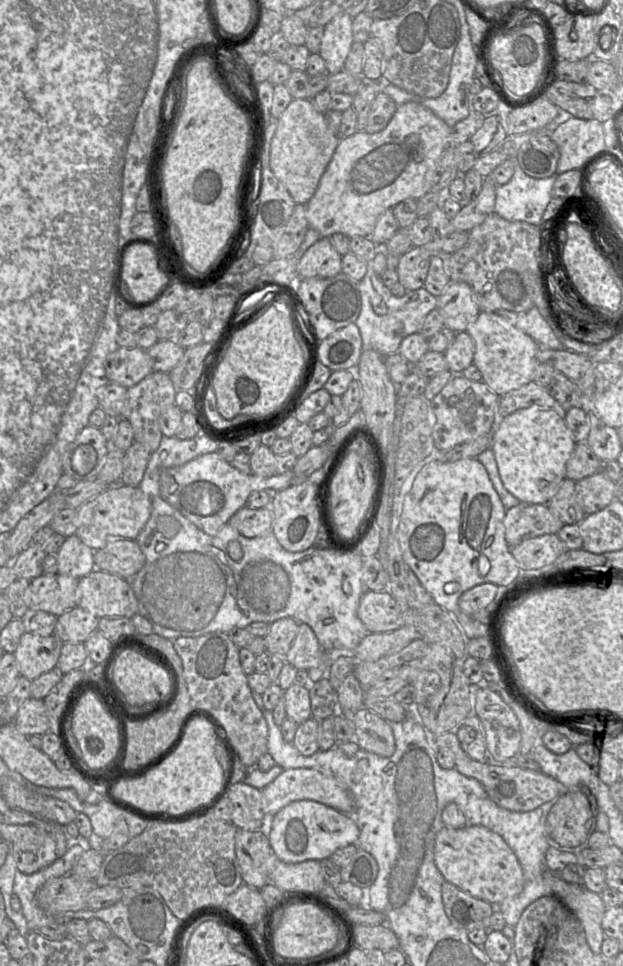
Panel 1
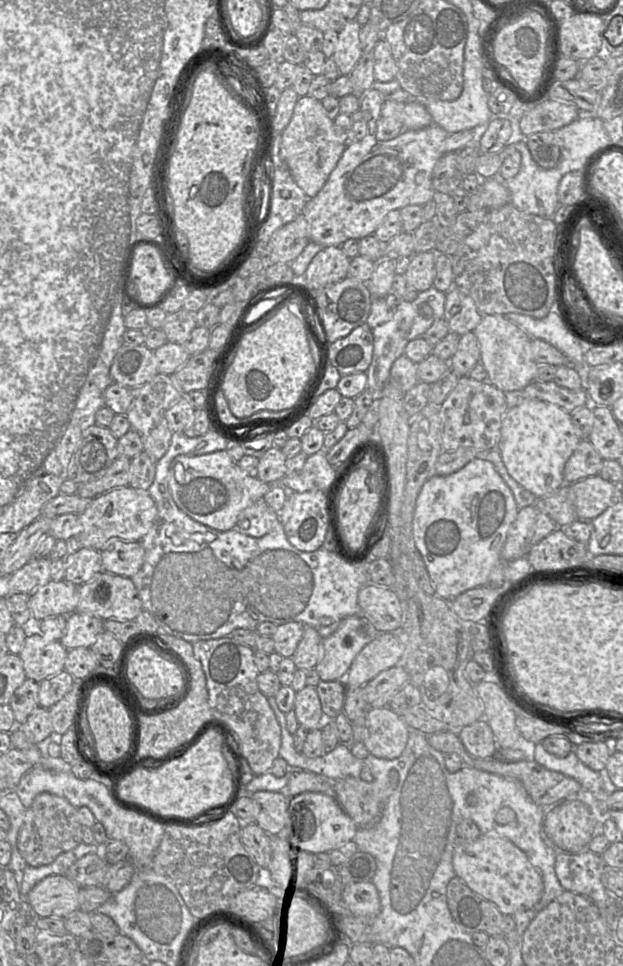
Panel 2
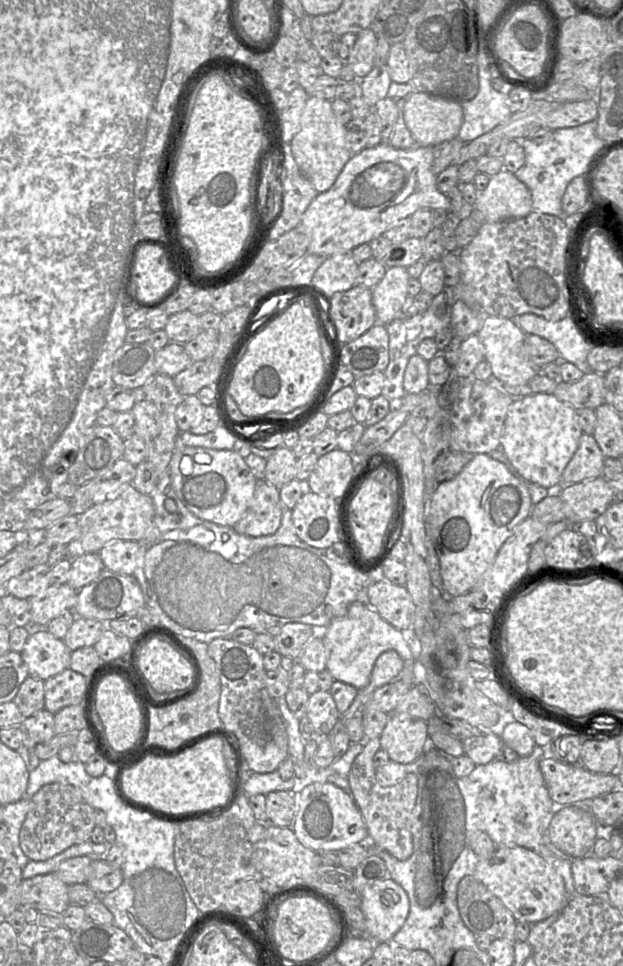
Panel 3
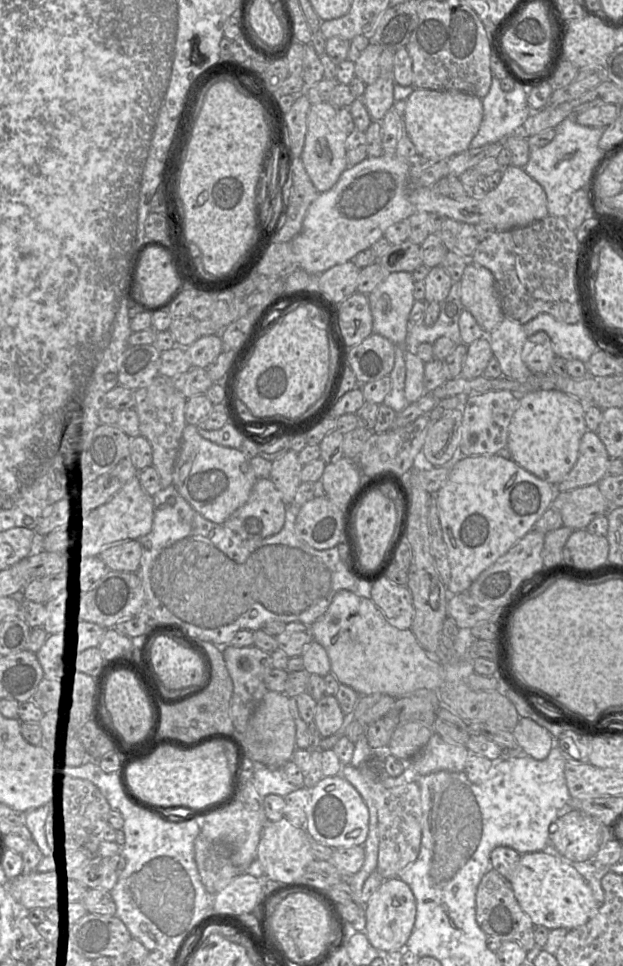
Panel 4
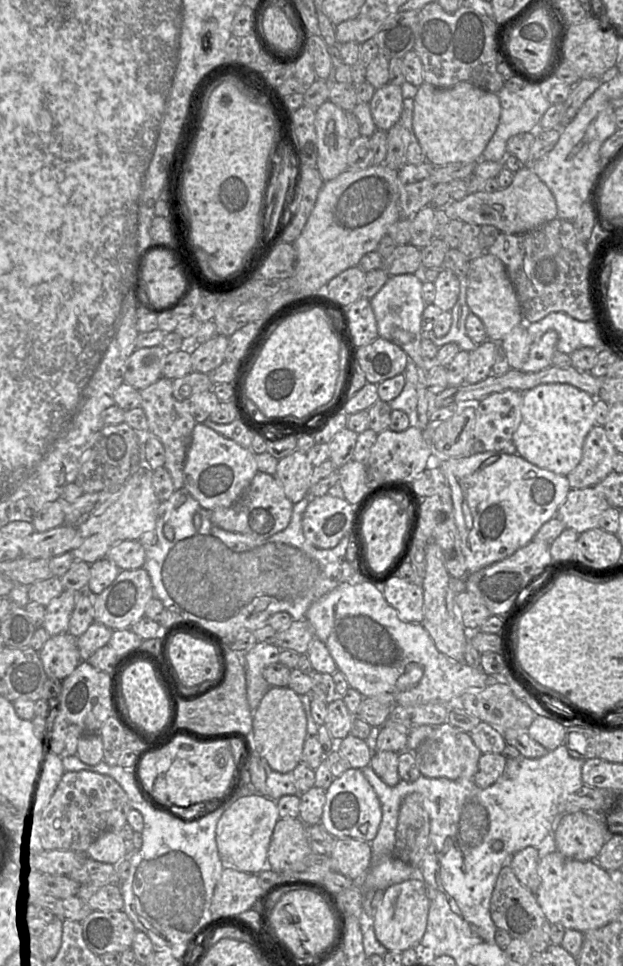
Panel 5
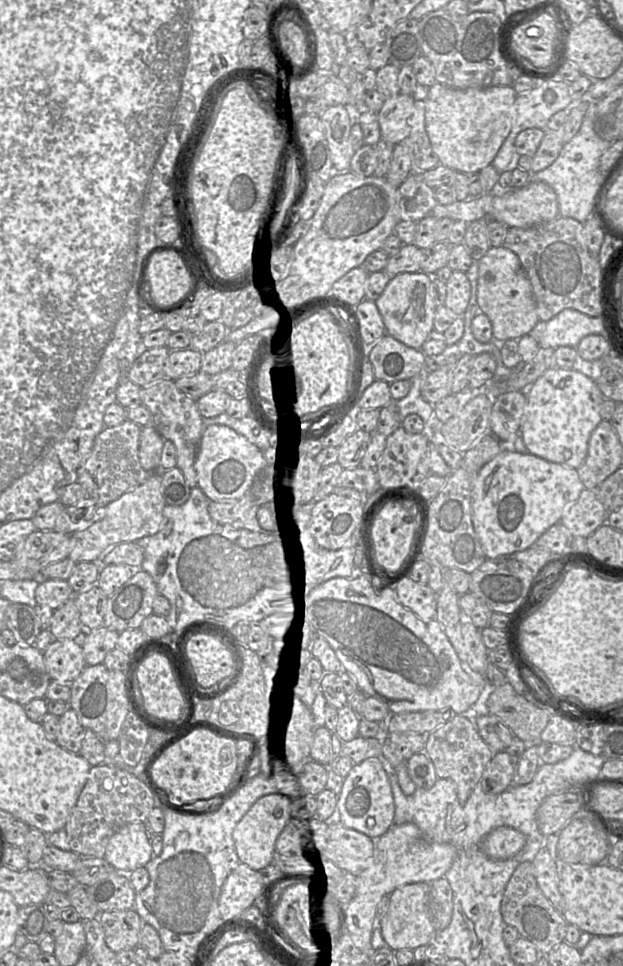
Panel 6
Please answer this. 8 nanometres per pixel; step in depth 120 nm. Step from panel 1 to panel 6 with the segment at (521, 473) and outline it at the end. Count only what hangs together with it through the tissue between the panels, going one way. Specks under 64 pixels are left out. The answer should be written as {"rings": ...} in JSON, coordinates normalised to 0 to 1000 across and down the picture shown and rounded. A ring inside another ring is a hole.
{"rings":[[[888,379],[848,401],[843,409],[844,419],[833,448],[839,453],[848,469],[917,484],[926,486],[931,483],[944,469],[947,451],[966,436],[965,419],[973,412],[957,394],[937,387],[931,382],[905,382]]]}

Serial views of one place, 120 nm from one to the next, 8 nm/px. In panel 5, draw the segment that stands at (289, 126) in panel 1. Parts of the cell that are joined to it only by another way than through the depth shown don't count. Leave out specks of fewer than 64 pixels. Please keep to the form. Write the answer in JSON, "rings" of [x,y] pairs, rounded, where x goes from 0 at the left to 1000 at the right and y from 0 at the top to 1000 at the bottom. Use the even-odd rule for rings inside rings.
{"rings":[[[528,104],[506,114],[507,174],[520,188],[559,175],[557,158],[565,146],[557,141],[554,117]]]}

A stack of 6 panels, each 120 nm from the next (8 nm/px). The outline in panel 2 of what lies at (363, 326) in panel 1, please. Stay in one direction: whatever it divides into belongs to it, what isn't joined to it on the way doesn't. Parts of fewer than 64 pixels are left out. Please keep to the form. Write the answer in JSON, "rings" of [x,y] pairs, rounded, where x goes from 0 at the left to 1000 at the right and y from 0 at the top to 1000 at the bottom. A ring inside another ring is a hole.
{"rings":[[[692,297],[673,302],[663,312],[650,312],[639,303],[626,303],[618,308],[599,308],[587,335],[599,346],[599,371],[589,387],[589,401],[596,405],[612,405],[626,392],[632,374],[648,366],[657,353],[677,349],[692,336],[713,329],[716,303]]]}

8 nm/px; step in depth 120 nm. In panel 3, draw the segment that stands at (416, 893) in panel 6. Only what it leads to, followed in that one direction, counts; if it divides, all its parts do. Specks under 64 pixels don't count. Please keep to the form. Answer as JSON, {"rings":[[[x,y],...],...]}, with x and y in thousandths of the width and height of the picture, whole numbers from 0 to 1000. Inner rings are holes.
{"rings":[[[620,909],[578,925],[576,940],[586,949],[587,969],[602,976],[616,976],[626,975],[648,958],[658,933],[639,914]]]}

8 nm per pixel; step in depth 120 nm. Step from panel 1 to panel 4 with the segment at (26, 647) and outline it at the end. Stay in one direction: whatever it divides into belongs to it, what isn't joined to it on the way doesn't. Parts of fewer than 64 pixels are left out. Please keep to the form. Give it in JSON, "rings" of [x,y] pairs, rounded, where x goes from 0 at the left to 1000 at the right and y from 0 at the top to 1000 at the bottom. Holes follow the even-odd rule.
{"rings":[[[96,655],[75,658],[71,667],[56,676],[69,694],[69,703],[96,705],[122,690],[122,678],[114,663]]]}

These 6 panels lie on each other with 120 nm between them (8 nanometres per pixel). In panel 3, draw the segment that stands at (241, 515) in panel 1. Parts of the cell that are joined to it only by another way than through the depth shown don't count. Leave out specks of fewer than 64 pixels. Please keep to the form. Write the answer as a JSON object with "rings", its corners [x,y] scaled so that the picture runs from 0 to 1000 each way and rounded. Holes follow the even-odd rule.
{"rings":[[[413,498],[404,518],[393,533],[374,545],[388,554],[417,556],[438,553],[451,541],[457,526],[448,514],[448,506],[432,499]]]}

